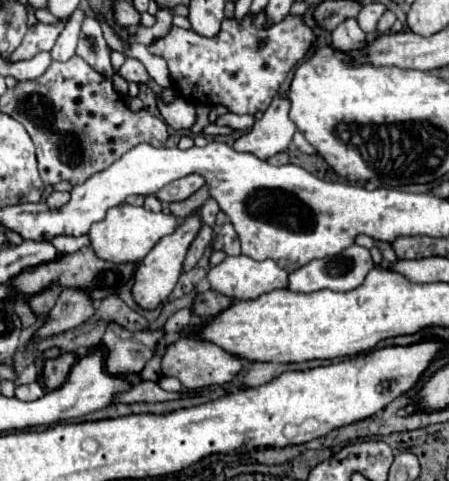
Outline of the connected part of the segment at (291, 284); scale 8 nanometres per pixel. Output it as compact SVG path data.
M352 245L348 249L344 249L340 255L336 257L326 257L326 259L316 259L310 261L308 265L292 271L288 275L288 289L296 291L296 293L312 293L312 291L320 291L320 289L330 289L330 291L352 291L356 289L364 277L368 275L368 271L374 267L374 261L370 257L370 251L366 247L360 245Z

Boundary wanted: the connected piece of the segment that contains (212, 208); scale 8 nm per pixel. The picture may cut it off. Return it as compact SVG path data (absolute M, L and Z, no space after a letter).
M214 199L206 201L206 203L200 207L202 221L204 221L208 227L212 227L212 229L214 229L214 225L216 225L216 213L218 213L218 211L220 211L220 207L218 207L218 203L216 203Z

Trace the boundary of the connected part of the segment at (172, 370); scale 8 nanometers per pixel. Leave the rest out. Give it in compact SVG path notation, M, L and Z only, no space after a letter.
M202 341L202 345L170 345L162 361L162 373L180 379L186 389L204 389L210 385L228 383L242 369L242 361L214 343Z

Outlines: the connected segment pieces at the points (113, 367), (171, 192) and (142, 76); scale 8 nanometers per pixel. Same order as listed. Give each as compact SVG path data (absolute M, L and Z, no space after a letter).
M110 323L102 337L102 347L108 351L106 371L112 375L140 373L152 359L162 335L162 331L142 331L142 335L136 335L116 323Z
M188 175L182 177L178 181L168 183L166 187L162 187L156 197L164 203L172 203L172 201L184 201L188 199L192 193L196 193L200 187L204 185L204 177L202 175Z
M126 59L126 63L118 69L118 73L126 79L126 81L136 81L136 83L148 83L148 73L146 67L138 61L138 59Z

